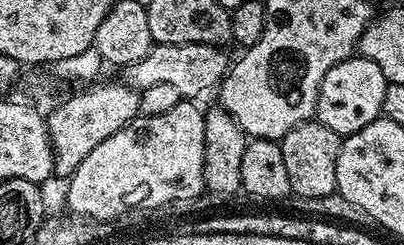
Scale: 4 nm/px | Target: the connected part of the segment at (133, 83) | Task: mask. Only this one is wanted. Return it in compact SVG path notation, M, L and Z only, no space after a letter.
M158 43L143 57L143 61L135 61L123 69L124 82L130 87L136 87L138 92L147 89L151 85L172 85L182 97L182 100L193 101L204 91L209 91L218 86L225 78L231 66L228 50L225 47L215 45L171 45L170 43Z

